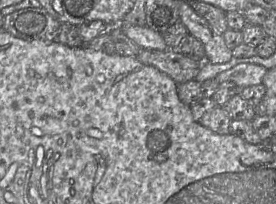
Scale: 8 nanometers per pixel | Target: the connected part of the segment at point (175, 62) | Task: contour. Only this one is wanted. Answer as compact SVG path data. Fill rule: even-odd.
M141 49L135 56L141 63L154 66L168 75L177 84L194 80L200 71L201 63L178 50Z

